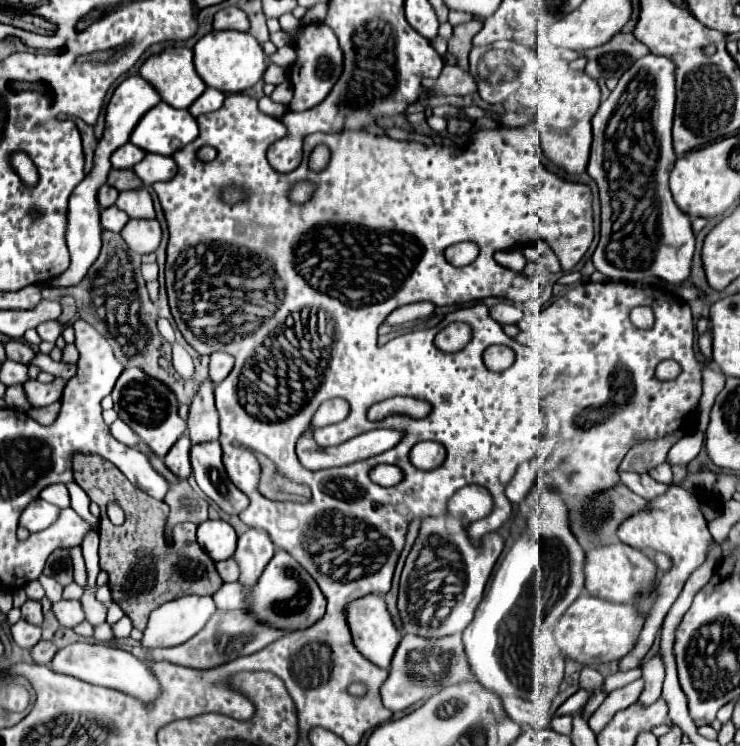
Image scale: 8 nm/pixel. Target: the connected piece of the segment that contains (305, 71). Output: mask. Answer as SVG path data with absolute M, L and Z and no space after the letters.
M324 23L306 25L304 33L296 41L294 49L298 53L298 59L288 69L288 75L290 75L290 81L292 81L292 87L294 87L294 97L292 97L288 107L292 111L306 111L306 109L312 109L314 105L322 103L326 93L338 81L338 77L342 73L342 49L338 45L334 31Z

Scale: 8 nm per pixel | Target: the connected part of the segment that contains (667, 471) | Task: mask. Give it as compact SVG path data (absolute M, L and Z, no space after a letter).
M666 463L666 465L658 465L656 469L650 471L650 475L660 481L660 483L666 483L666 485L672 485L672 467Z

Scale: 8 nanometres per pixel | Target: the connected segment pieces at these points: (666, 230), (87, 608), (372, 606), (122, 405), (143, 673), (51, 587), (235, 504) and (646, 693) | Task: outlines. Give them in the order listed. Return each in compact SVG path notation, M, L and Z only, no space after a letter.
M650 53L638 59L620 77L610 97L600 103L596 115L592 117L594 141L588 163L588 175L598 185L602 207L600 243L592 255L592 263L596 271L600 271L608 279L614 279L614 275L624 275L624 281L638 281L644 275L658 275L670 283L670 289L676 289L676 285L690 275L690 263L694 255L694 233L688 215L678 209L668 189L668 175L676 161L672 149L672 119L676 105L674 73L676 63L670 57Z
M84 593L84 597L80 599L80 603L84 605L84 613L86 613L86 621L88 623L92 623L92 625L106 623L108 607L104 603L100 603L92 593Z
M366 595L358 601L352 601L350 603L350 609L346 609L346 615L348 615L348 625L350 625L350 631L352 631L352 639L354 639L354 645L356 649L368 659L372 661L374 665L382 667L382 669L388 669L390 663L392 663L392 657L396 653L396 647L402 639L402 633L396 629L388 609L386 609L386 603L384 603L384 597L380 595Z
M126 367L122 371L122 375L118 377L114 391L112 391L112 399L114 399L114 409L118 413L118 417L134 429L134 433L138 433L142 437L142 441L156 453L156 457L164 459L166 453L170 451L170 447L184 435L186 431L186 423L178 417L178 399L172 393L172 389L168 389L168 385L164 385L162 381L146 375L142 369L134 369L134 367Z
M72 643L68 647L62 647L56 653L52 663L50 663L50 667L56 673L72 675L72 677L82 679L82 681L92 683L92 685L102 685L102 687L122 691L122 693L136 697L138 701L144 701L144 703L152 703L160 695L160 681L156 681L156 675L152 673L152 669L148 669L148 665L144 661L136 659L132 653L122 651L122 649L114 649L110 645Z
M42 575L38 581L42 583L42 587L44 587L44 591L46 591L46 597L48 597L52 603L62 599L62 587L60 587L60 585L58 585L58 583L56 583L52 577Z
M218 441L192 445L190 461L198 487L212 501L216 501L222 511L240 513L250 505L248 497L240 489L236 489L236 485L232 485L230 477L226 475L226 469L222 465L222 449Z
M660 653L646 659L640 669L642 669L642 679L644 679L644 691L640 695L640 701L644 705L650 705L660 697L662 681L664 681L664 675L666 675L664 673L664 663L660 661Z

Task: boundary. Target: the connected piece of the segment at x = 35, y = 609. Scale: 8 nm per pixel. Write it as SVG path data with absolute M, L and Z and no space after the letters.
M28 599L20 607L20 611L22 611L22 619L26 619L26 621L30 621L34 625L42 625L42 605L40 605L40 601Z

